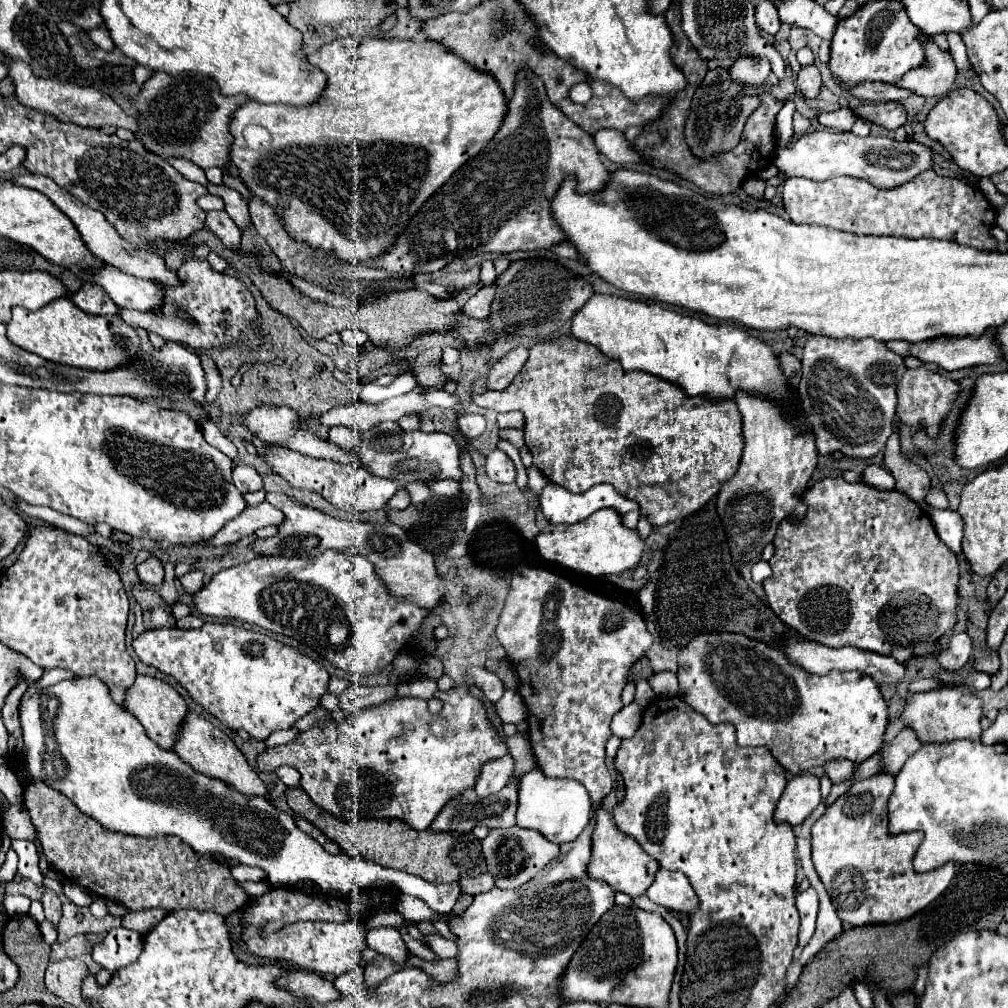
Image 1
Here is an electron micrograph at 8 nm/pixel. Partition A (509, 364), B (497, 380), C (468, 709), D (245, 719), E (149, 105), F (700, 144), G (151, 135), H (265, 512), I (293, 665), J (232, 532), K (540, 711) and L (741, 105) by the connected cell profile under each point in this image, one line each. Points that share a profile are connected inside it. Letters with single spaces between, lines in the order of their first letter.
A B
C
D I
E G
F L
H J
K

